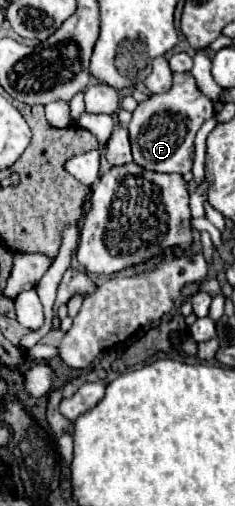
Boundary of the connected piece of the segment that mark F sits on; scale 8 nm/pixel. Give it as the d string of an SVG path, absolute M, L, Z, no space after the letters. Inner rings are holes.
M190 72L174 74L174 84L166 94L154 94L140 102L128 124L130 144L134 162L150 172L164 174L186 174L192 168L194 136L200 126L212 118L212 102L198 90L196 80Z

